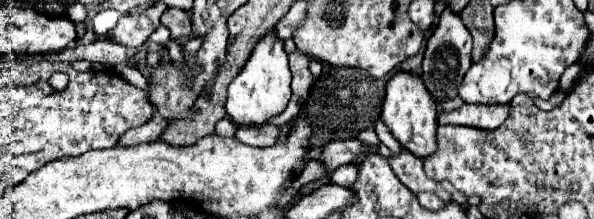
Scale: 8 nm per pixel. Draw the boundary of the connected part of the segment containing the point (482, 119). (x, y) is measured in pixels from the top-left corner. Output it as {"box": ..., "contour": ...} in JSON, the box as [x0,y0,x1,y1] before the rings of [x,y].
{"box":[440,104,510,130],"contour":[[[464,104],[458,110],[444,112],[440,116],[440,124],[462,124],[462,126],[472,126],[480,130],[494,130],[504,124],[504,120],[510,114],[508,104],[492,104],[492,106],[472,106]]]}

